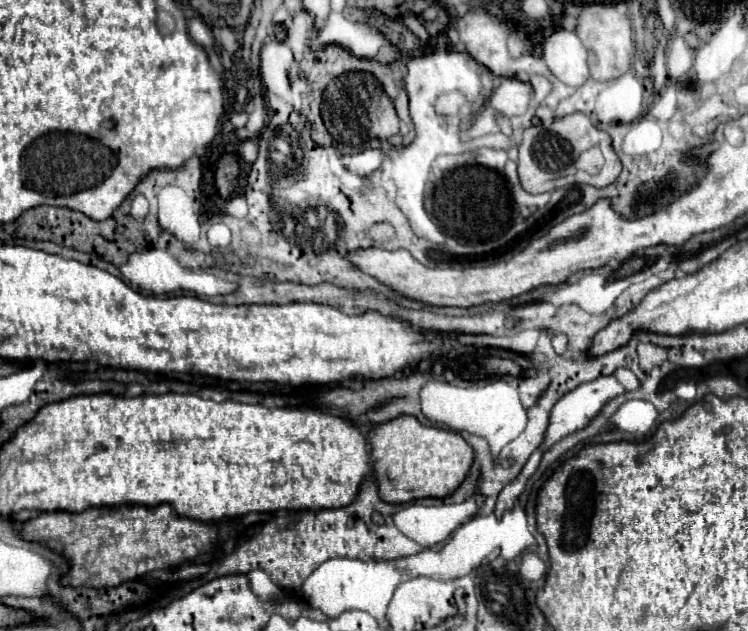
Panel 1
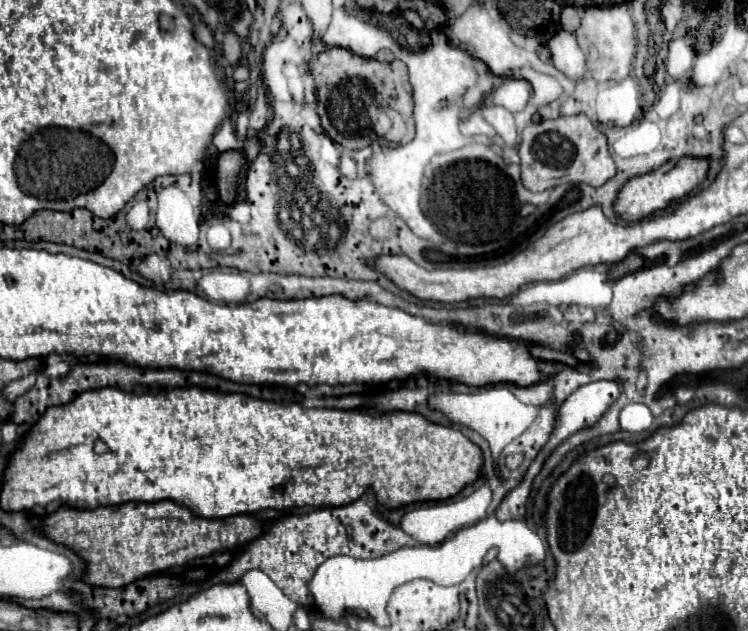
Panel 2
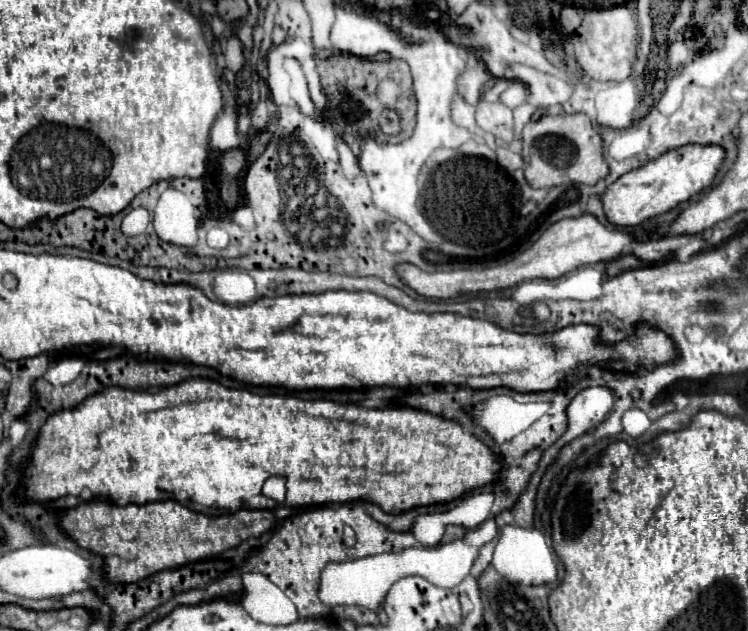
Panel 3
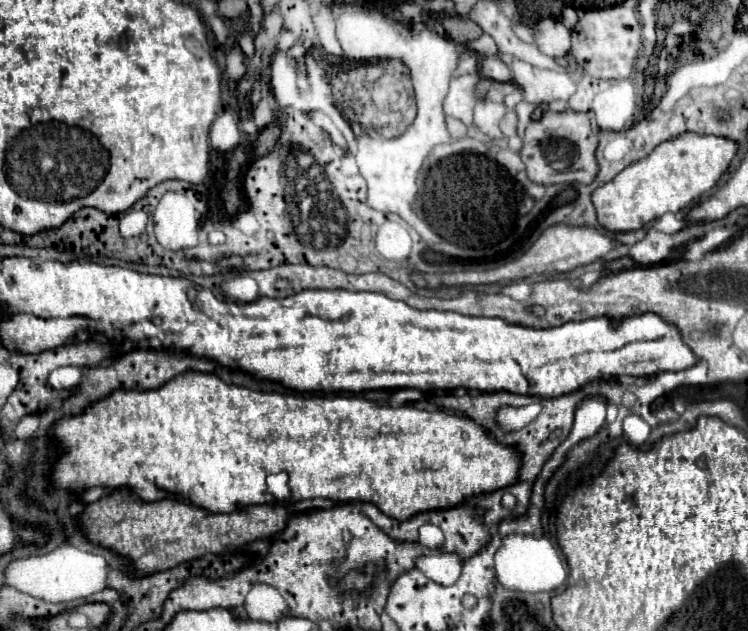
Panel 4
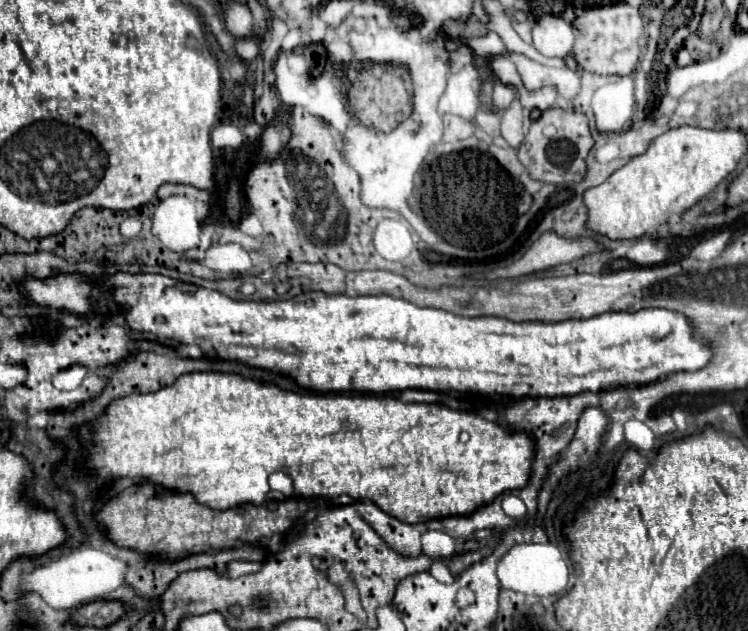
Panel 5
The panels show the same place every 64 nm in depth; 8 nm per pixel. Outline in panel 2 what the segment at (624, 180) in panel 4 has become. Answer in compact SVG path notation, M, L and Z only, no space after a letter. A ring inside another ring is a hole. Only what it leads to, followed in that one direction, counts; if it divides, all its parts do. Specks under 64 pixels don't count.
M682 158L678 162L668 162L660 166L656 172L630 178L626 186L620 190L620 198L616 200L614 208L616 212L620 212L624 220L640 220L652 212L664 210L672 200L690 194L702 182L702 178L706 176L706 170L708 170L708 160Z

